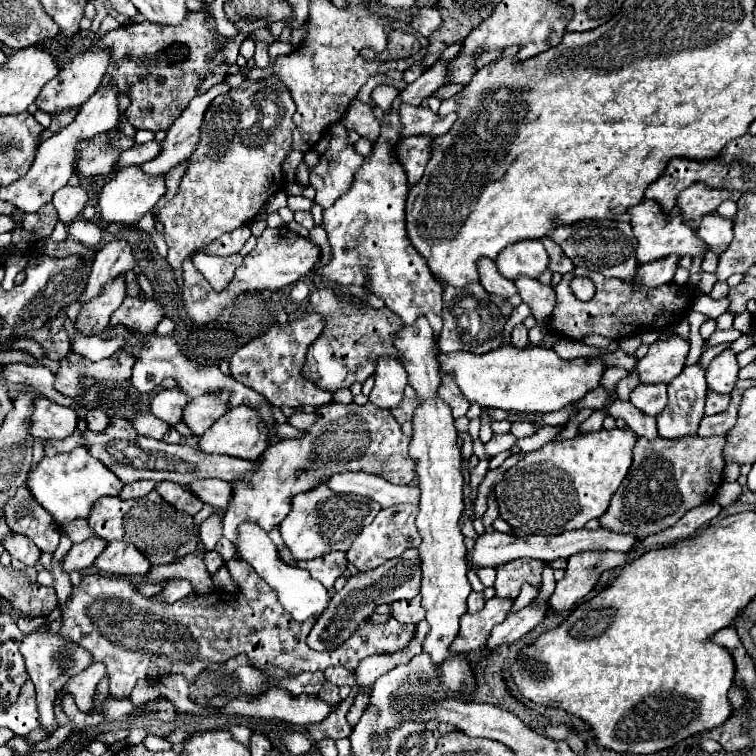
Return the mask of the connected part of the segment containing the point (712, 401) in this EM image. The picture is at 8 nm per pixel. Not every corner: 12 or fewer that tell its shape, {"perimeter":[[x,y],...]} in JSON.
{"perimeter":[[706,395],[706,415],[724,411],[730,395]]}

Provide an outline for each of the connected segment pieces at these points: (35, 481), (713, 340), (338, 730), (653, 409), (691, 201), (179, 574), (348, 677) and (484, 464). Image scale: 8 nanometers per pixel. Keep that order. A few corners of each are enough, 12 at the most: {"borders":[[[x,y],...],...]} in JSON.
{"borders":[[[84,447],[44,457],[28,489],[58,525],[86,519],[120,479]],[[736,329],[712,333],[708,347],[716,343],[732,343],[742,333]],[[358,689],[320,723],[306,725],[308,737],[316,743],[348,737],[352,727],[346,713],[354,705]],[[640,383],[630,403],[658,415],[668,403],[666,383]],[[694,183],[678,197],[684,219],[700,219],[740,191]],[[204,545],[180,563],[152,567],[142,583],[188,579],[196,593],[214,591]],[[344,667],[324,671],[326,681],[334,685],[358,687],[354,675]],[[488,461],[470,471],[470,489],[478,489],[488,471]]]}

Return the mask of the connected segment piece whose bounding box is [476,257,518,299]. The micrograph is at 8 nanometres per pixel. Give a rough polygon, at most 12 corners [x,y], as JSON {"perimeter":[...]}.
{"perimeter":[[488,257],[476,261],[482,287],[490,295],[516,295],[514,281],[506,279]]}

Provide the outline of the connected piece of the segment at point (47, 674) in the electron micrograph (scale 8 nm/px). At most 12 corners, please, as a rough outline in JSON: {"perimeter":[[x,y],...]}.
{"perimeter":[[46,631],[20,653],[36,685],[40,727],[58,729],[56,693],[92,663],[88,651]]}

